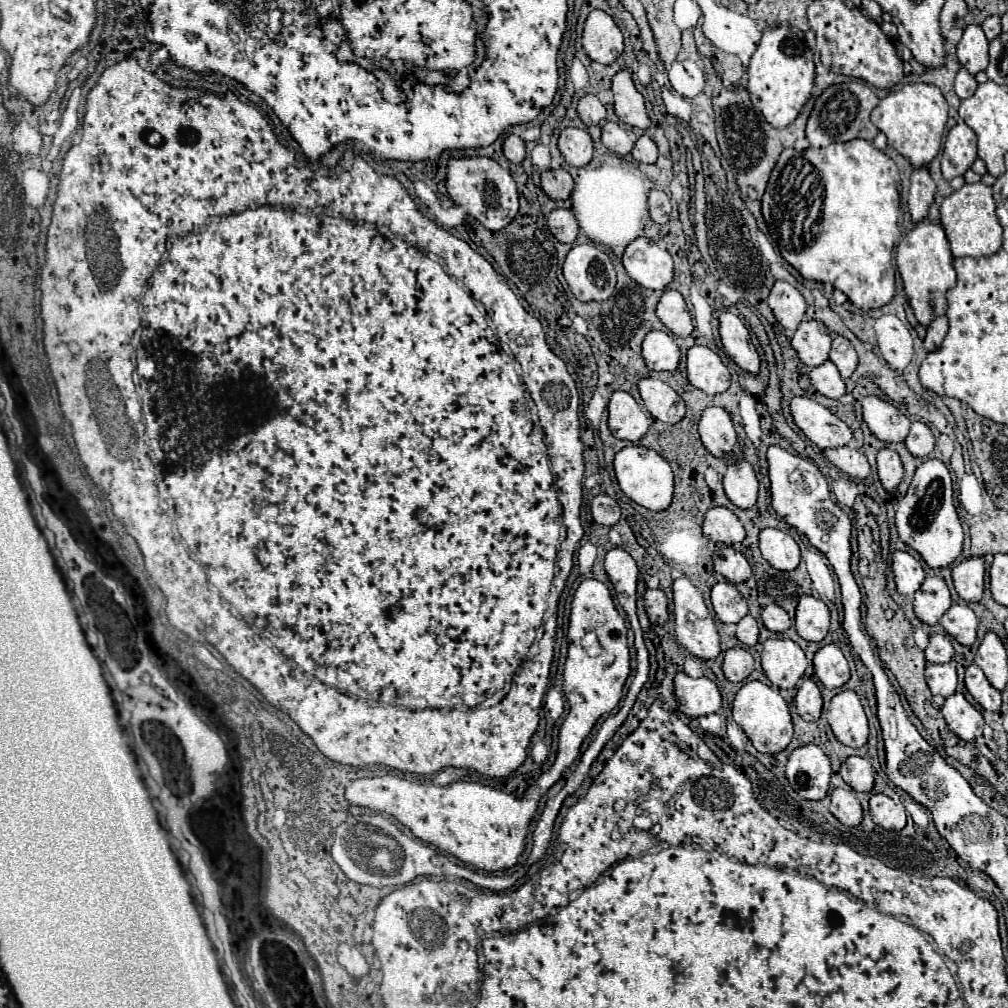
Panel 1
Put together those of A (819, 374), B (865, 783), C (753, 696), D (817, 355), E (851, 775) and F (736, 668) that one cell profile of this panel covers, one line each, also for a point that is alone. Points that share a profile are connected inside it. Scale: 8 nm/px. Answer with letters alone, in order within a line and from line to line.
A
B E
C
D
F

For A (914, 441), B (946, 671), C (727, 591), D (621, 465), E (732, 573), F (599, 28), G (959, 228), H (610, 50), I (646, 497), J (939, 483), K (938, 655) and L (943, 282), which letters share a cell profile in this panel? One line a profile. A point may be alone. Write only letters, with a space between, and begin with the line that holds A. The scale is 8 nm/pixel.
A
B
C
D I
E
F H
G
J
K
L

